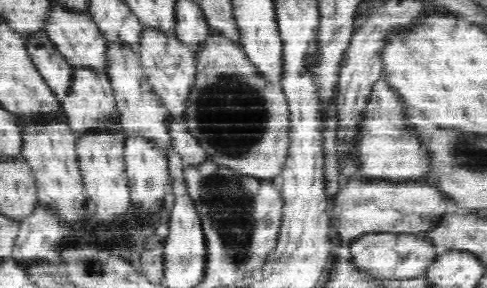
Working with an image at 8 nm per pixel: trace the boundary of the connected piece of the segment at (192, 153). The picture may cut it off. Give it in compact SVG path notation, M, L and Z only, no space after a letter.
M173 123L171 132L174 151L181 155L184 166L196 166L209 160L208 152L186 125Z

